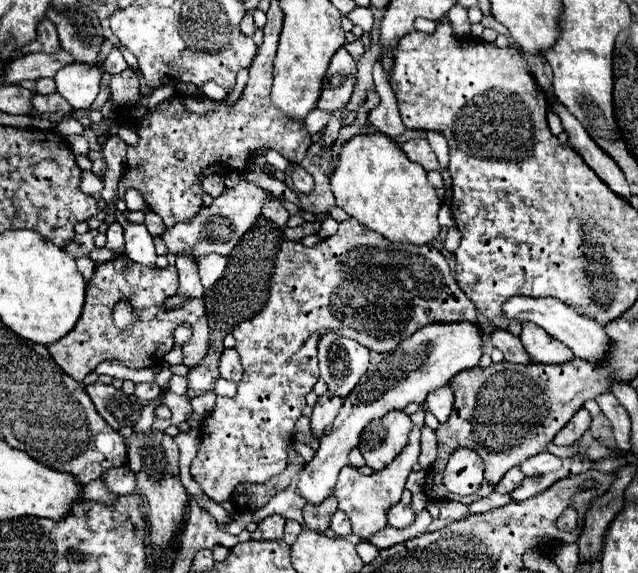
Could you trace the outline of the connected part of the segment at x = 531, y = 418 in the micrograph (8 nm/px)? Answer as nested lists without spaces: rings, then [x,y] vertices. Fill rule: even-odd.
[[[575,359],[569,365],[519,365],[503,361],[491,363],[485,369],[473,367],[457,373],[457,377],[449,381],[455,393],[455,405],[449,421],[437,429],[439,453],[423,487],[425,495],[429,499],[453,499],[467,505],[487,497],[511,467],[519,467],[525,459],[545,451],[587,399],[609,391],[607,371],[609,369],[593,369],[589,363]],[[459,447],[477,451],[485,463],[485,479],[479,491],[465,497],[449,493],[441,481],[449,455]]]

